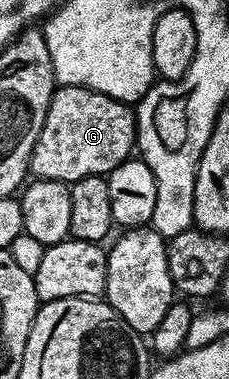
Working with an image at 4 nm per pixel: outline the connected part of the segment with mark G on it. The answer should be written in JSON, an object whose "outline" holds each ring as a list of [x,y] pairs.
{"outline":[[[63,85],[53,90],[53,98],[47,107],[47,119],[43,123],[43,131],[39,131],[39,139],[35,143],[35,151],[29,160],[29,173],[34,178],[47,181],[63,181],[72,183],[84,177],[107,175],[119,163],[130,160],[137,139],[137,118],[132,108],[128,109],[125,101],[117,101],[114,97],[103,95],[83,85]]]}

